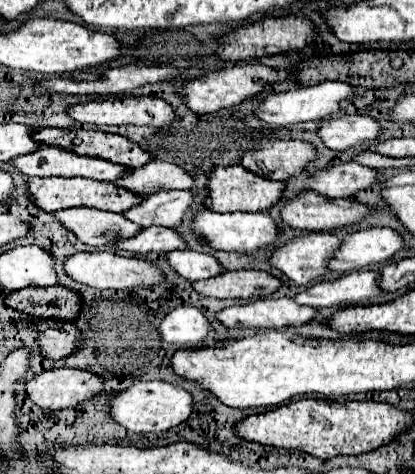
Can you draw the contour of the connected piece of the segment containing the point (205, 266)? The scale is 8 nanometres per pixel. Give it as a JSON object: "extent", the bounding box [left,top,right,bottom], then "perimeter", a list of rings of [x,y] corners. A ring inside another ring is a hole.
{"extent":[167,249,223,281],"perimeter":[[[191,249],[185,251],[171,251],[167,253],[167,261],[171,263],[171,267],[185,279],[189,281],[201,281],[201,279],[209,279],[209,277],[217,277],[219,273],[223,273],[223,265],[207,253],[197,253]]]}

